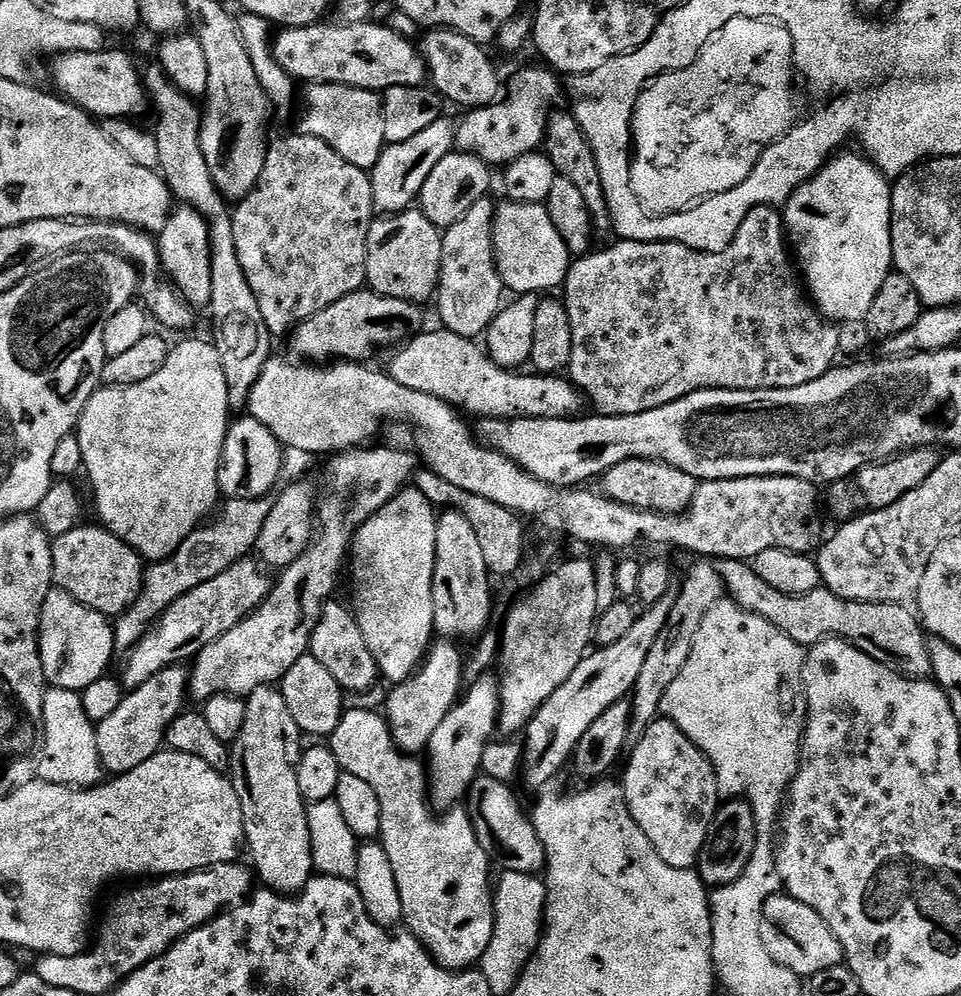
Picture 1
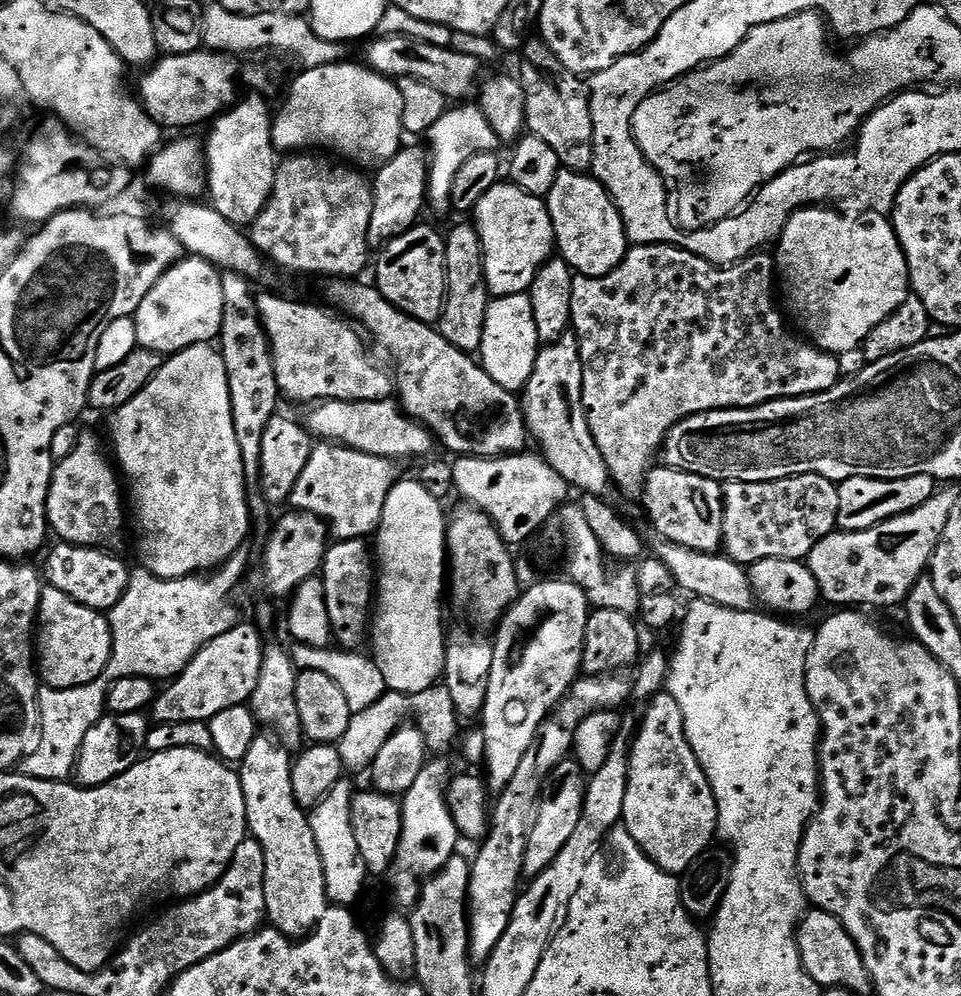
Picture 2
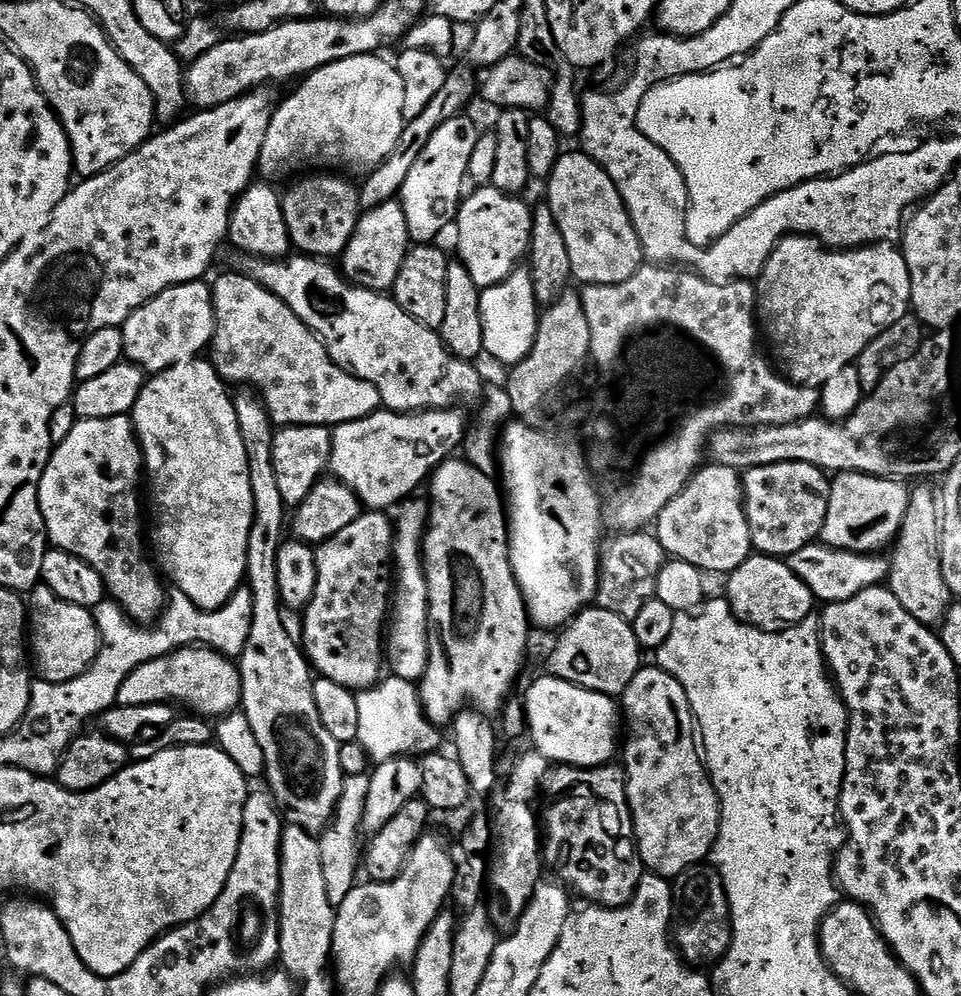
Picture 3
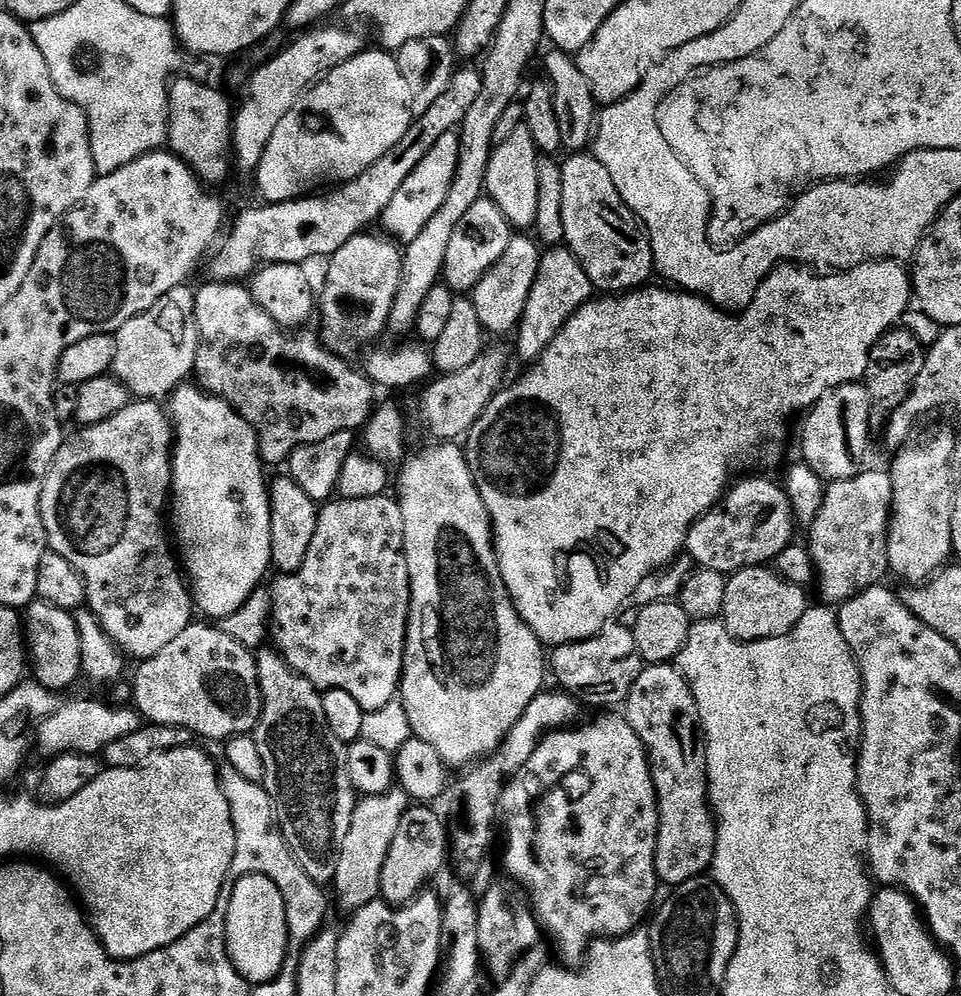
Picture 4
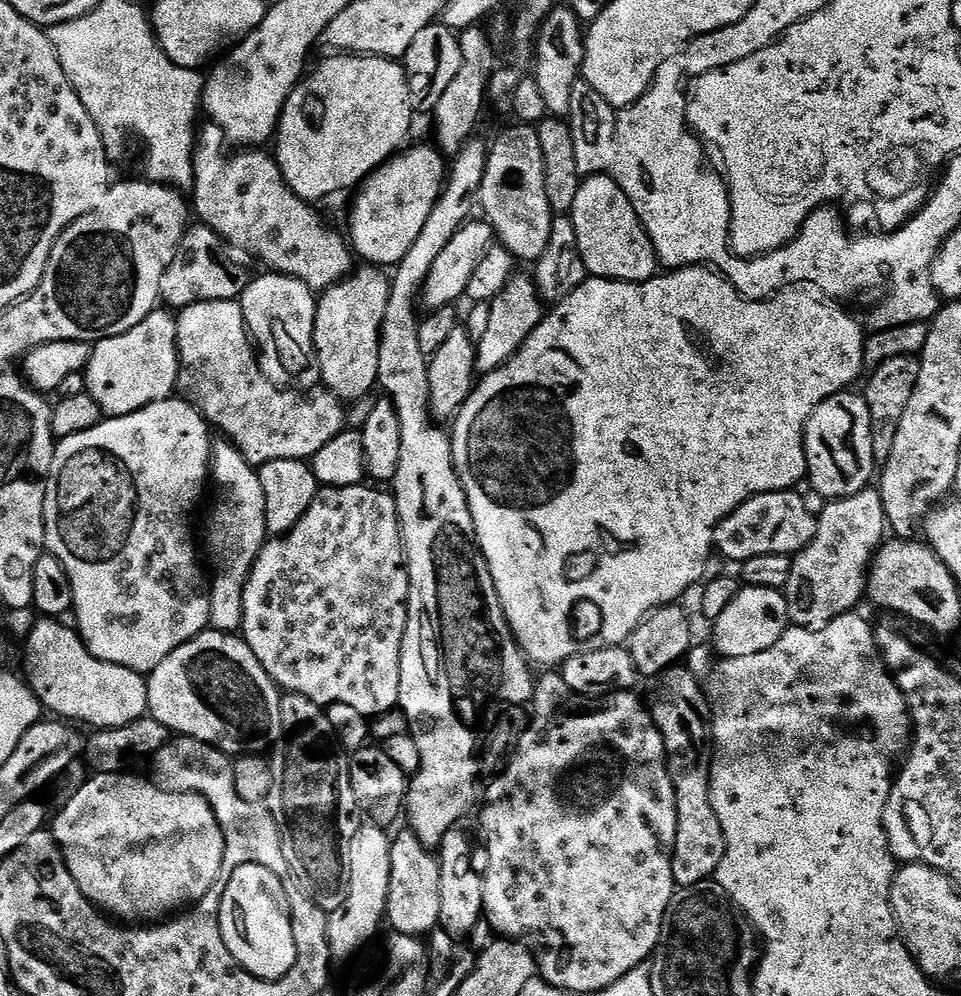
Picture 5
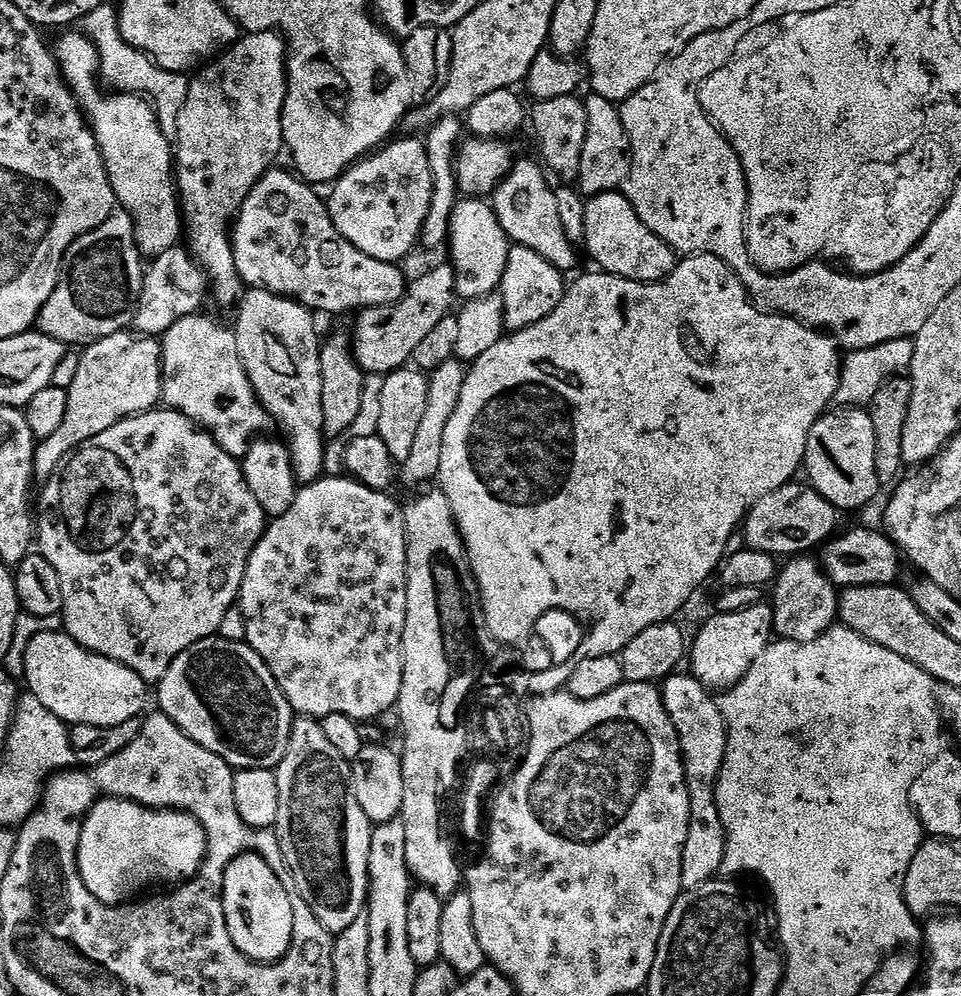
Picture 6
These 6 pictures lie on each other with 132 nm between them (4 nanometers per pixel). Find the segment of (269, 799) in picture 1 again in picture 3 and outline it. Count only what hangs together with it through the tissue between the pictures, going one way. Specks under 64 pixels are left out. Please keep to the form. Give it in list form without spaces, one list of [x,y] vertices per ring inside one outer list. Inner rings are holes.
[[[288,824],[280,843],[280,958],[279,967],[293,980],[316,980],[333,959],[336,909],[326,898],[322,874],[322,850],[315,835],[296,824]]]

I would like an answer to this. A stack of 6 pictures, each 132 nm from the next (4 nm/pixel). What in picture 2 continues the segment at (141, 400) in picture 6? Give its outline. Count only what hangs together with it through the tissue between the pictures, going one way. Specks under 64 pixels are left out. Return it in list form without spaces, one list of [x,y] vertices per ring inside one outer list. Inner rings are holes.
[[[197,256],[177,260],[156,283],[154,290],[142,298],[142,306],[138,306],[134,319],[139,347],[167,358],[195,344],[212,344],[219,337],[222,326],[223,281],[221,269]]]

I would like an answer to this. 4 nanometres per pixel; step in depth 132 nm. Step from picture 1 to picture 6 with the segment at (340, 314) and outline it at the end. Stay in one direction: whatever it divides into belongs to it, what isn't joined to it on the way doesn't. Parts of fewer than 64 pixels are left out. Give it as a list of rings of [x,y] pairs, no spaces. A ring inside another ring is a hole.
[[[197,314],[187,316],[170,330],[166,330],[162,337],[160,355],[162,357],[162,367],[164,377],[162,378],[162,404],[165,409],[173,412],[180,412],[186,418],[190,418],[205,432],[210,433],[226,450],[226,454],[237,458],[243,458],[250,450],[252,441],[261,435],[264,427],[269,427],[270,417],[268,412],[258,402],[254,390],[250,386],[250,378],[242,366],[242,358],[238,354],[238,342],[236,333],[231,327],[219,324],[212,316]]]

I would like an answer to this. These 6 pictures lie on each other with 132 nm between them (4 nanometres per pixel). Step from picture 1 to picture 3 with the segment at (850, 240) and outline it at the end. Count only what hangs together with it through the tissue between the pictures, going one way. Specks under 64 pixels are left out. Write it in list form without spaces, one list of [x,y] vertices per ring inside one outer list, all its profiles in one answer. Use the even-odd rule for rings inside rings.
[[[785,236],[770,254],[762,274],[755,281],[756,314],[759,327],[772,343],[775,363],[794,384],[820,388],[833,374],[848,364],[856,364],[860,355],[894,322],[909,315],[912,302],[910,274],[903,251],[891,243],[869,244],[855,250],[833,250],[815,236]]]

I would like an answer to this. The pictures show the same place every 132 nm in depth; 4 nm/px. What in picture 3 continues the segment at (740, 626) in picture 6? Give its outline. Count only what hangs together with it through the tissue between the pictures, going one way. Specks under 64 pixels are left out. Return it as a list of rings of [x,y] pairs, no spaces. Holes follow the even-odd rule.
[[[753,554],[738,566],[738,570],[727,573],[726,580],[726,599],[732,613],[751,628],[783,630],[813,615],[814,597],[810,586],[806,586],[783,559]]]

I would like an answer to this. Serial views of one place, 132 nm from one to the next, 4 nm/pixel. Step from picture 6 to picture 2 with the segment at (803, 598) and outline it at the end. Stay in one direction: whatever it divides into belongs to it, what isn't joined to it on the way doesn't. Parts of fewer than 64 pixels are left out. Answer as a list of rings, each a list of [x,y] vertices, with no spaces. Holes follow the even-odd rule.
[[[918,474],[914,478],[879,480],[878,478],[850,478],[839,481],[838,516],[836,526],[842,532],[870,530],[878,522],[886,522],[903,512],[909,512],[927,502],[938,490],[938,482],[933,476]]]

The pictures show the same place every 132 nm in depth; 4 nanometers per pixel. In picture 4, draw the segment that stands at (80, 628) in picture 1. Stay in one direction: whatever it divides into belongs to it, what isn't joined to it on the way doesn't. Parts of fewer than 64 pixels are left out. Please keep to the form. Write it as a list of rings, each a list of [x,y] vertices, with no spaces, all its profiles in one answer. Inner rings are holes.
[[[37,598],[27,608],[23,609],[22,623],[26,637],[26,648],[30,653],[30,668],[31,671],[32,668],[36,671],[36,676],[34,675],[35,683],[53,690],[61,690],[60,688],[70,687],[76,679],[81,679],[80,650],[82,647],[82,637],[71,612],[50,606],[45,600]]]

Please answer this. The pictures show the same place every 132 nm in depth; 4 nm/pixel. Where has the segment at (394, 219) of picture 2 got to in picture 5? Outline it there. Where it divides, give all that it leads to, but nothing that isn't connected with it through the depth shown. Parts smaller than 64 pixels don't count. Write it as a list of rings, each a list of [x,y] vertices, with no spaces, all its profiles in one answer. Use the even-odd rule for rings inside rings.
[[[360,266],[345,280],[327,288],[319,297],[314,322],[314,346],[320,363],[323,387],[341,402],[355,402],[371,397],[372,387],[378,384],[378,354],[380,353],[380,327],[386,318],[386,302],[390,302],[392,289],[389,277],[383,276],[376,266]]]

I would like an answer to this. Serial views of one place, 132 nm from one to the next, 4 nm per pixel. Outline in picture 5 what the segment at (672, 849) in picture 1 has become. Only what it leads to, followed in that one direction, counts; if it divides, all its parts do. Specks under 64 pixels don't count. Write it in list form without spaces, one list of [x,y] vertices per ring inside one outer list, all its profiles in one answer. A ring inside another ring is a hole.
[[[677,666],[675,668],[667,668],[663,674],[655,681],[656,689],[652,692],[652,704],[650,700],[650,711],[652,720],[658,726],[658,730],[664,739],[666,746],[666,754],[668,755],[668,773],[674,782],[674,790],[676,791],[676,805],[678,806],[678,834],[674,838],[674,858],[672,859],[672,869],[674,870],[674,882],[677,889],[695,888],[703,885],[705,882],[711,881],[715,877],[718,870],[718,862],[722,862],[724,851],[726,850],[726,842],[722,834],[722,822],[718,822],[718,814],[714,814],[714,806],[710,806],[710,770],[712,769],[712,707],[708,704],[706,694],[700,688],[700,683],[694,678],[694,674],[688,672],[687,667]]]

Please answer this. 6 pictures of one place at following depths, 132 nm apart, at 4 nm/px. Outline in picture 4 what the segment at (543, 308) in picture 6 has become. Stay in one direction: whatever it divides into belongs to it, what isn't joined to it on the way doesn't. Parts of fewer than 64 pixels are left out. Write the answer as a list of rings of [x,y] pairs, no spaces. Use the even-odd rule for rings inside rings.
[[[488,346],[478,354],[478,358],[474,358],[474,362],[470,362],[470,366],[466,366],[466,370],[436,378],[440,380],[433,379],[420,396],[420,416],[424,419],[429,434],[433,436],[431,439],[436,442],[456,442],[467,437],[474,422],[478,422],[482,410],[486,410],[486,406],[505,383],[504,371],[507,368],[507,354],[500,348]]]

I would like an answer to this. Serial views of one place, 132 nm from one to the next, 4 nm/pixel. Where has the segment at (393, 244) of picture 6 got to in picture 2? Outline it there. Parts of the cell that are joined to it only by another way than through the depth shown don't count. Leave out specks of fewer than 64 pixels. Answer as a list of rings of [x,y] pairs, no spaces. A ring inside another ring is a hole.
[[[464,102],[459,106],[449,107],[434,122],[434,126],[426,134],[427,151],[430,153],[428,161],[428,198],[427,203],[436,212],[453,211],[452,207],[452,187],[454,178],[458,178],[458,170],[466,166],[474,154],[483,152],[496,152],[501,147],[500,139],[494,134],[490,122],[486,122],[484,112],[475,103]]]

